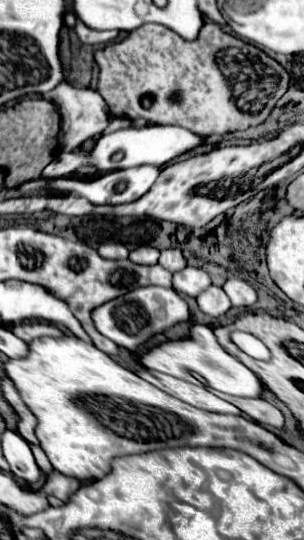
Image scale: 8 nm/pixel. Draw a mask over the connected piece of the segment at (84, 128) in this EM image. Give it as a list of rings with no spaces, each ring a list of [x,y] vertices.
[[[60,83],[54,91],[46,93],[44,99],[52,101],[58,105],[58,111],[62,115],[62,129],[60,129],[60,145],[62,149],[76,149],[80,147],[86,139],[92,139],[96,135],[102,135],[108,123],[114,119],[110,115],[110,109],[106,101],[100,97],[98,91],[92,89],[92,93],[74,93],[74,87],[68,83]]]

